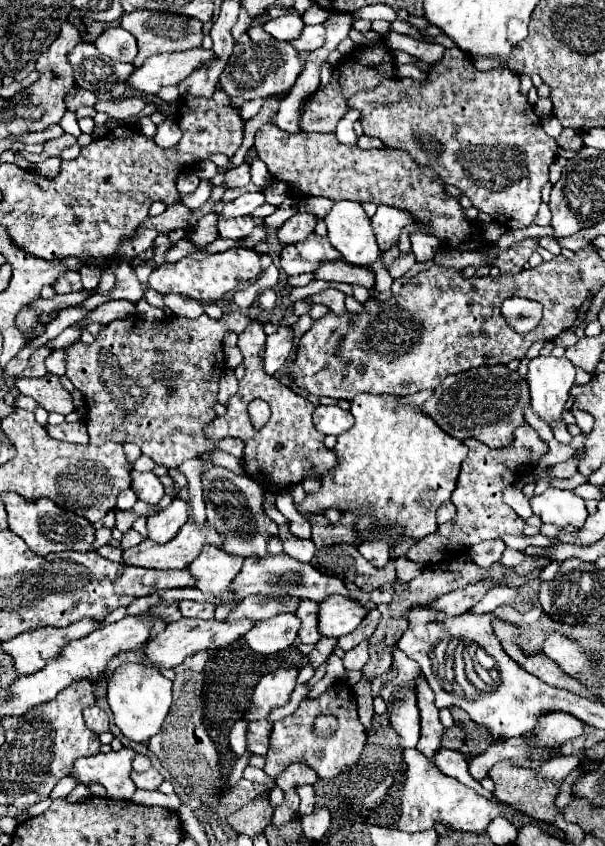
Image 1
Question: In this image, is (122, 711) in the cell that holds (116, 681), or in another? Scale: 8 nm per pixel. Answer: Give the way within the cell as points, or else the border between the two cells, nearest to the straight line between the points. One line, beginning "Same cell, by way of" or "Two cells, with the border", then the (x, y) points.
Same cell, by way of (120, 708)

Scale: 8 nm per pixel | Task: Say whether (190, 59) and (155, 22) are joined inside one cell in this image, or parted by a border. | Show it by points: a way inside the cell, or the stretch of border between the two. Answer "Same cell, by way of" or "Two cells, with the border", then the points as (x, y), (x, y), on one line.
Two cells, with the border (134, 67), (142, 66), (143, 62), (146, 62), (147, 58), (150, 58), (151, 56), (157, 54), (180, 52), (190, 50), (191, 48), (201, 47)

